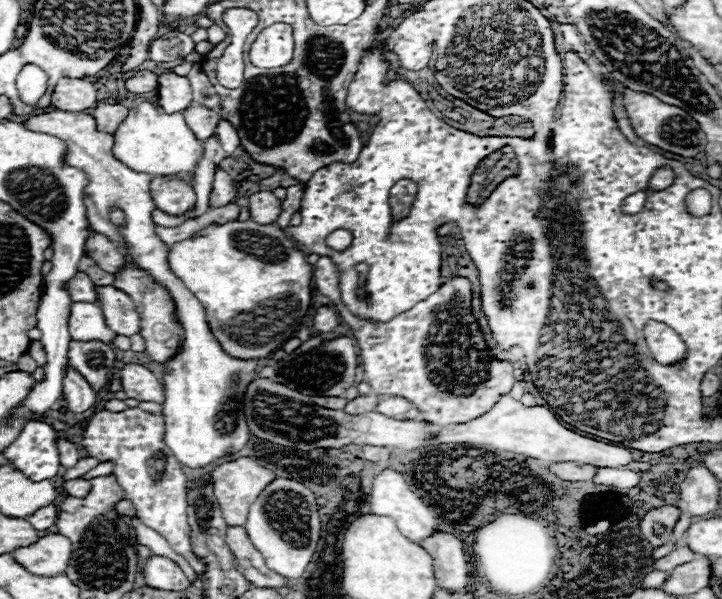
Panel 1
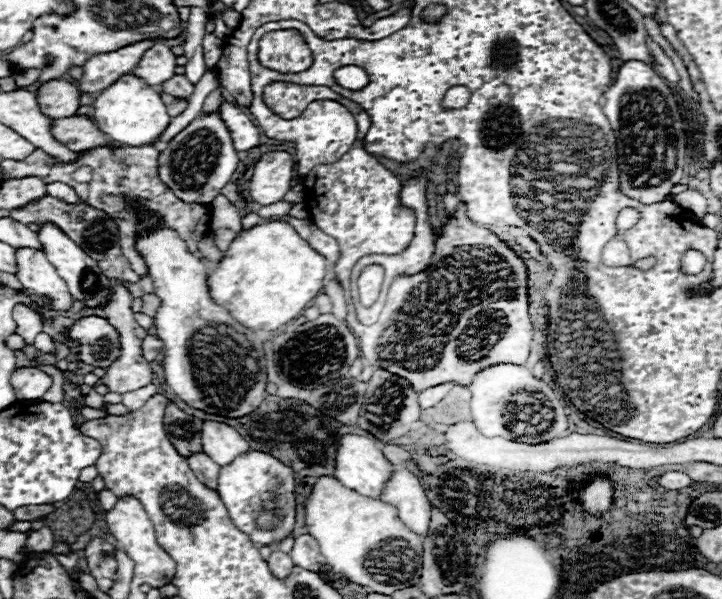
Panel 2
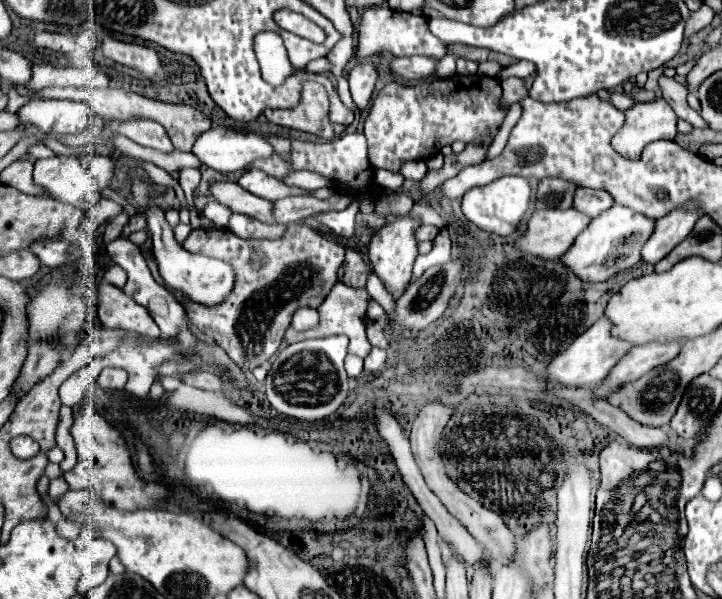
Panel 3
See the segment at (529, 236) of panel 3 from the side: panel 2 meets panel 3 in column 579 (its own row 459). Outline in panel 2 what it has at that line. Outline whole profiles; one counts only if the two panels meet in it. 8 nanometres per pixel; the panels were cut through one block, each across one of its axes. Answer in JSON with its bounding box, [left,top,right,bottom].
[202,422,250,466]

